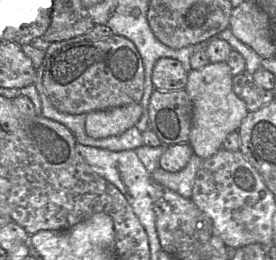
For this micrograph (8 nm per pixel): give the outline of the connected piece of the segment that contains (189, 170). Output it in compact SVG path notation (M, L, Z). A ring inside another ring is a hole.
M193 154L188 164L178 172L168 172L158 167L152 174L153 181L169 188L184 198L191 198L194 180L203 160Z

